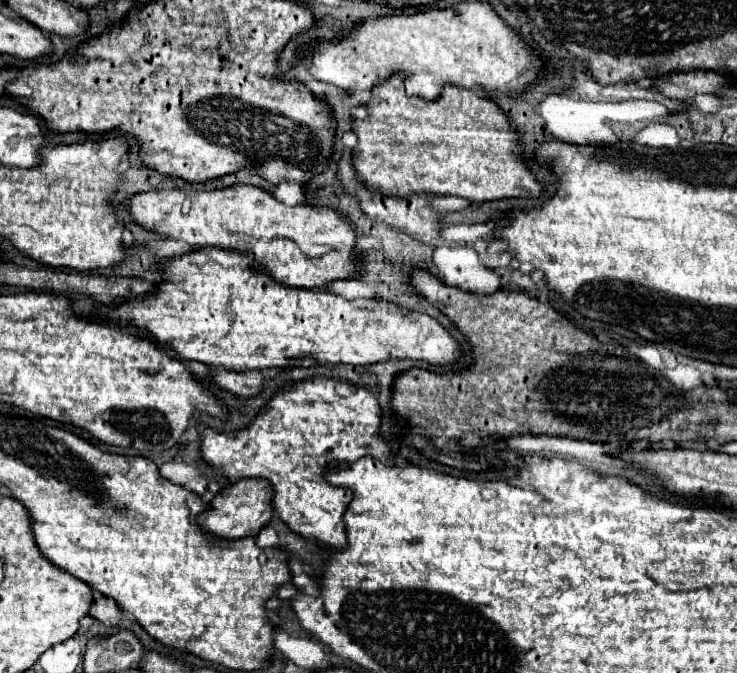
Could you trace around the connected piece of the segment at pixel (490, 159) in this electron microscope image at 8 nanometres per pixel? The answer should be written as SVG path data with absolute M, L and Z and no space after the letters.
M391 74L389 80L377 84L377 98L371 98L367 108L367 118L353 118L353 134L357 136L357 146L353 148L353 168L357 178L365 182L371 192L381 192L387 196L409 196L409 194L453 194L471 202L501 200L501 198L537 198L541 186L535 176L519 160L521 148L517 136L509 132L509 120L499 110L493 100L477 96L469 88L443 86L441 96L435 100L425 100L419 96L407 96L405 76Z

